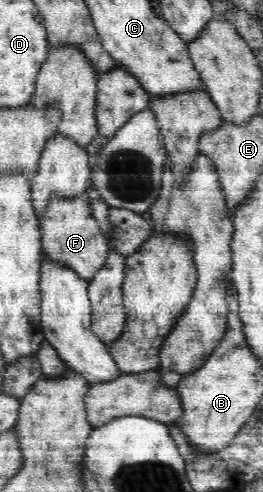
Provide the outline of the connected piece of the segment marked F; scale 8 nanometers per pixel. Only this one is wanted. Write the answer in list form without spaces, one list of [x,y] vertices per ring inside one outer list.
[[[78,193],[75,197],[55,194],[48,201],[39,220],[42,233],[41,245],[44,252],[91,281],[106,262],[110,248],[107,237],[102,233],[101,225],[93,215],[92,197],[89,193]]]

